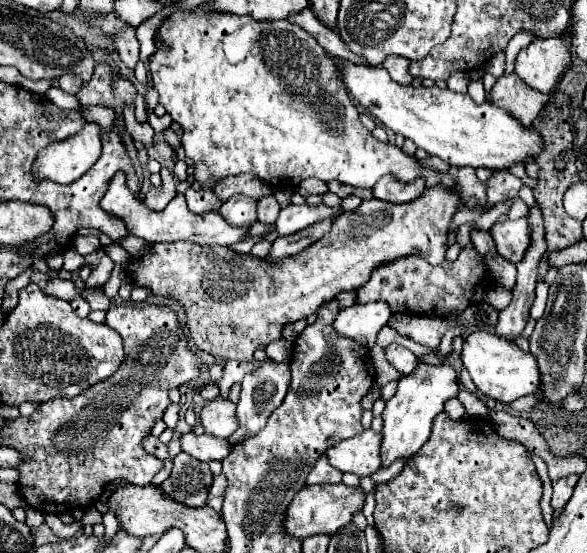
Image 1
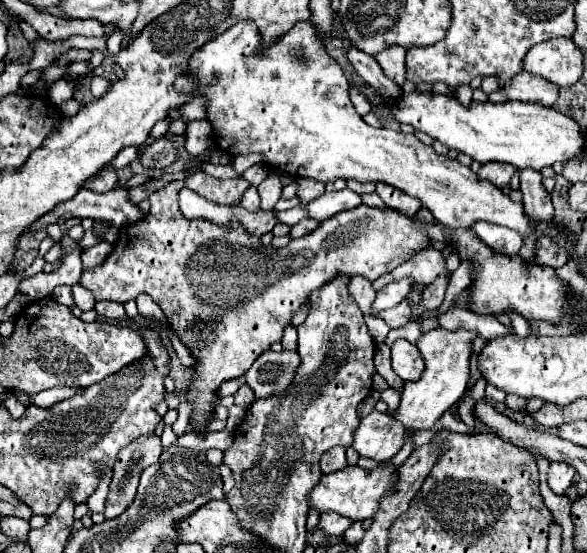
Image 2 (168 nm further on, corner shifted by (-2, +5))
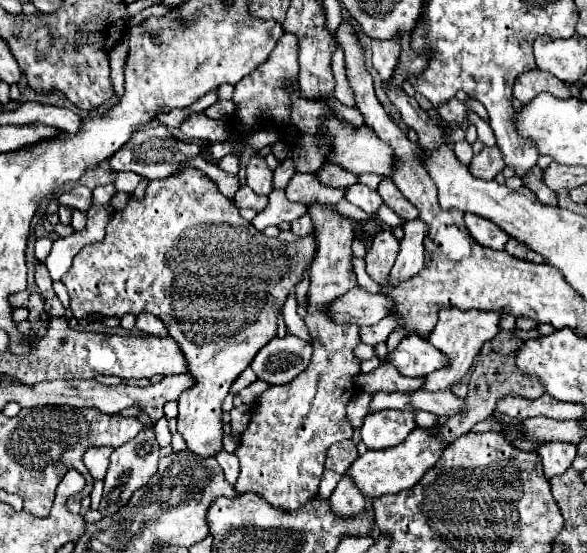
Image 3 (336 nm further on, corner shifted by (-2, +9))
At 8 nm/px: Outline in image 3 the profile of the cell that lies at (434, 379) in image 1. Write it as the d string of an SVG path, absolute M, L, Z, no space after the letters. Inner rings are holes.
M456 309L440 311L438 323L434 325L434 329L430 331L430 335L426 339L446 355L448 363L444 367L436 369L434 373L426 375L422 389L424 391L448 391L448 389L452 389L452 385L460 383L462 377L470 371L480 347L498 333L498 319L500 319L500 315L492 315L486 311L456 311Z

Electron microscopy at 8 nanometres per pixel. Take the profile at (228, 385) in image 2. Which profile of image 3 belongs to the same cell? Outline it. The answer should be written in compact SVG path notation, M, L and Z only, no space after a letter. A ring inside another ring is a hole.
M248 367L248 369L246 369L246 371L244 371L244 373L242 373L234 383L232 383L230 391L236 395L236 393L238 393L238 391L242 391L244 387L248 387L252 381L256 381L256 375L254 375L254 371Z

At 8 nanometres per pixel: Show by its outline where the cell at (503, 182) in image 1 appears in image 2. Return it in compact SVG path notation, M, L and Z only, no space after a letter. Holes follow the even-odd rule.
M484 163L478 171L478 177L492 181L496 187L504 189L510 183L510 177L514 173L516 173L516 167L508 167L508 163Z

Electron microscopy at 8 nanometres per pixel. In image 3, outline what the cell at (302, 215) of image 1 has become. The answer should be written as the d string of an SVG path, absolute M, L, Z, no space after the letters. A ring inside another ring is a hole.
M360 183L346 187L344 199L350 201L350 203L354 203L356 207L364 209L370 215L374 215L378 211L378 207L382 205L382 199L380 199L378 191L372 191L372 189L368 189L366 185L360 185Z

